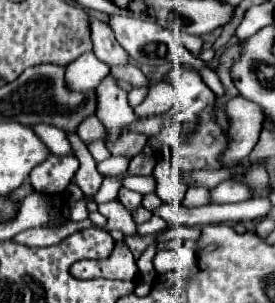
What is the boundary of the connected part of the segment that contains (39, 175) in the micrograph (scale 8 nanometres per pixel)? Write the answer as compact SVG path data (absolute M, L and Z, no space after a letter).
M50 155L46 163L40 163L30 173L30 183L38 193L60 193L70 185L76 171L78 171L76 157Z

